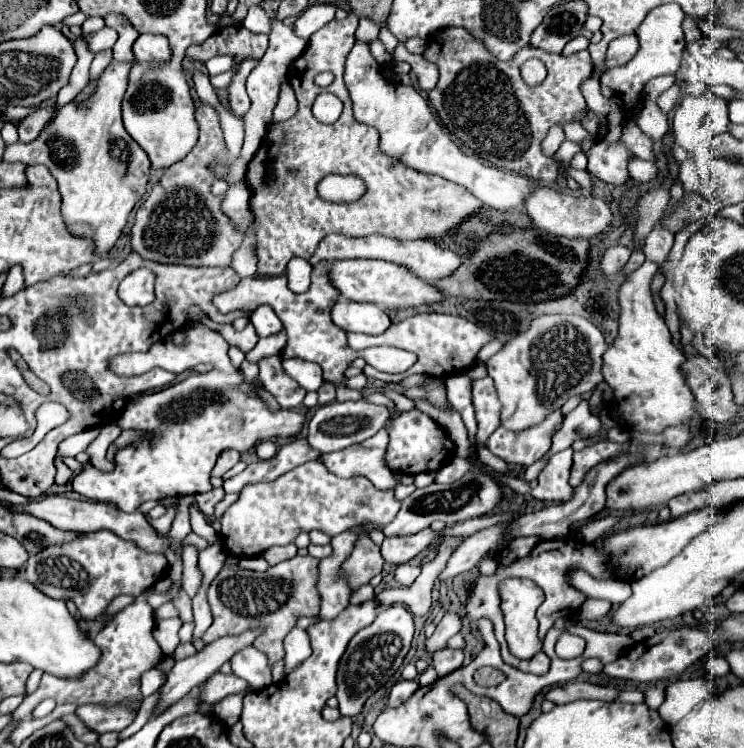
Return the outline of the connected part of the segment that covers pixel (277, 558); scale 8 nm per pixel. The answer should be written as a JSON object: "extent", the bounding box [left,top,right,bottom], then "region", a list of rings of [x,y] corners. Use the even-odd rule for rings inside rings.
{"extent":[262,544,296,566],"region":[[[286,544],[286,546],[274,546],[274,548],[268,548],[262,556],[274,566],[274,564],[278,564],[278,562],[282,562],[282,560],[288,560],[288,558],[294,558],[296,556],[296,546],[294,544]]]}

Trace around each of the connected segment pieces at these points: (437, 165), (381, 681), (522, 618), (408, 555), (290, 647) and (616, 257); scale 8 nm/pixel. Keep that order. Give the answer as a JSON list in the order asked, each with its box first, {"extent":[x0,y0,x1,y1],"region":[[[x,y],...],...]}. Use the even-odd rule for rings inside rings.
[{"extent":[344,40,536,212],"region":[[[356,40],[356,44],[348,54],[344,82],[354,102],[354,118],[360,124],[368,124],[378,130],[380,148],[386,156],[396,158],[408,168],[414,168],[418,172],[436,174],[454,184],[460,184],[468,192],[472,192],[478,200],[482,200],[486,206],[492,206],[496,210],[520,212],[522,200],[536,188],[536,184],[532,184],[524,176],[512,174],[504,168],[482,164],[478,158],[466,156],[436,122],[428,100],[418,90],[404,88],[396,80],[392,84],[392,80],[384,76],[384,66],[376,62],[372,52],[368,50],[368,44],[360,40]]]},{"extent":[336,604,412,718],"region":[[[392,604],[384,608],[370,626],[360,630],[350,640],[338,664],[338,676],[336,676],[336,684],[338,684],[336,698],[340,702],[342,716],[350,716],[350,718],[358,716],[366,700],[394,676],[406,652],[410,650],[410,638],[412,638],[412,612],[408,612],[402,604]]]},{"extent":[499,578,544,654],"region":[[[508,578],[499,586],[500,598],[502,598],[502,612],[506,620],[506,640],[512,654],[536,654],[542,648],[542,642],[536,636],[536,612],[534,606],[540,606],[544,596],[542,589],[532,580],[524,578]]]},{"extent":[382,528,442,564],"region":[[[426,528],[422,532],[416,532],[414,536],[390,536],[384,538],[382,542],[382,556],[386,558],[386,562],[390,564],[404,564],[408,560],[412,560],[414,556],[418,556],[422,550],[426,550],[426,546],[436,540],[442,538],[442,532],[436,532],[432,528]]]},{"extent":[284,628,310,672],"region":[[[292,628],[284,640],[284,662],[286,662],[286,672],[290,672],[292,668],[296,668],[302,660],[306,660],[310,656],[310,642],[308,642],[308,634],[300,628]]]},{"extent":[600,244,630,276],"region":[[[614,244],[614,246],[608,246],[602,256],[600,256],[600,270],[604,274],[612,274],[616,276],[622,268],[620,268],[620,262],[628,262],[630,258],[630,248],[628,246],[622,246],[622,244]],[[610,270],[616,270],[616,272],[610,272]]]}]

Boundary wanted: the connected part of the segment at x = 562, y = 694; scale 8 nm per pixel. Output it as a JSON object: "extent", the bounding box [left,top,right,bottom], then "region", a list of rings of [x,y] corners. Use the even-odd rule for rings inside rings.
{"extent":[544,680,618,704],"region":[[[572,680],[572,682],[564,682],[564,684],[550,688],[544,698],[554,702],[554,704],[568,704],[568,702],[574,702],[574,700],[580,700],[580,698],[612,702],[616,696],[618,696],[618,690],[612,688],[612,686],[594,686],[590,682]]]}

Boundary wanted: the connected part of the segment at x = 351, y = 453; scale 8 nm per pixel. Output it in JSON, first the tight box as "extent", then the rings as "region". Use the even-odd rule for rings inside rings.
{"extent":[322,428,398,490],"region":[[[382,428],[364,442],[348,446],[340,452],[324,454],[322,458],[326,468],[340,478],[366,476],[378,490],[394,490],[398,482],[394,480],[394,474],[382,464],[388,442],[387,430]]]}

